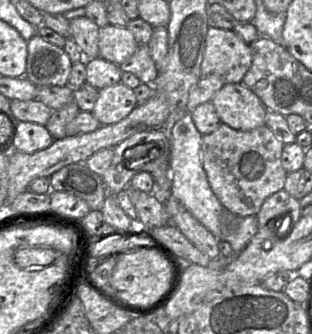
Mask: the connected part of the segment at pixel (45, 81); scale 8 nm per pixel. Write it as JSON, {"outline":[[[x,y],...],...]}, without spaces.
{"outline":[[[36,34],[27,41],[26,77],[36,86],[65,86],[73,62],[66,51]]]}

